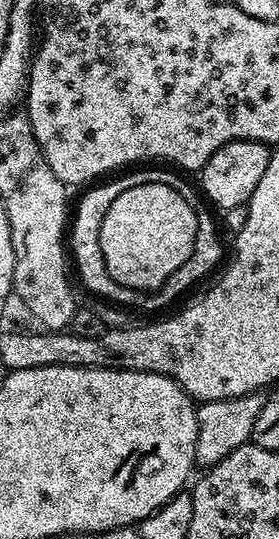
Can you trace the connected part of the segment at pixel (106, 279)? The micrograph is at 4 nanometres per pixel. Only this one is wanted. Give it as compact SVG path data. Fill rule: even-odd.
M139 168L134 169L132 172L125 173L90 185L88 189L84 191L86 194L78 200L77 206L75 202L75 209L72 211L71 221L67 226L67 250L71 255L72 265L73 262L77 265L77 274L81 277L82 284L85 285L91 293L98 294L98 299L108 300L118 307L133 308L138 305L139 298L125 298L125 288L124 290L113 290L113 284L116 281L111 280L111 276L105 267L103 248L99 244L99 232L103 224L103 216L107 216L107 208L111 208L109 198L113 198L113 194L117 194L117 190L121 190L121 186L135 188L133 182L147 184L145 178L157 178L157 174L142 174ZM109 180L110 182L105 182Z

